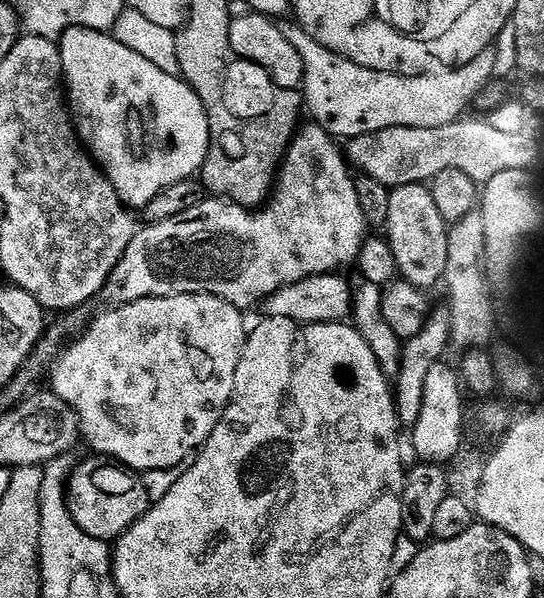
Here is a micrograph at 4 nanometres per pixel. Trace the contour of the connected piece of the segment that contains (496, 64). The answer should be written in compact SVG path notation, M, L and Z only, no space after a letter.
M291 24L283 27L284 36L290 42L294 52L298 52L300 63L304 69L304 84L302 87L304 105L307 113L312 113L311 121L320 126L327 134L337 140L351 140L363 134L373 134L379 130L386 130L391 126L402 128L438 128L457 121L467 106L471 107L476 97L484 91L485 86L493 81L492 73L500 78L508 78L517 73L516 65L516 37L510 28L504 29L494 43L494 49L489 48L470 64L458 66L447 74L427 74L417 78L404 78L400 74L387 74L370 68L362 68L353 62L343 61L339 54L330 52L325 46L318 44L299 25Z

